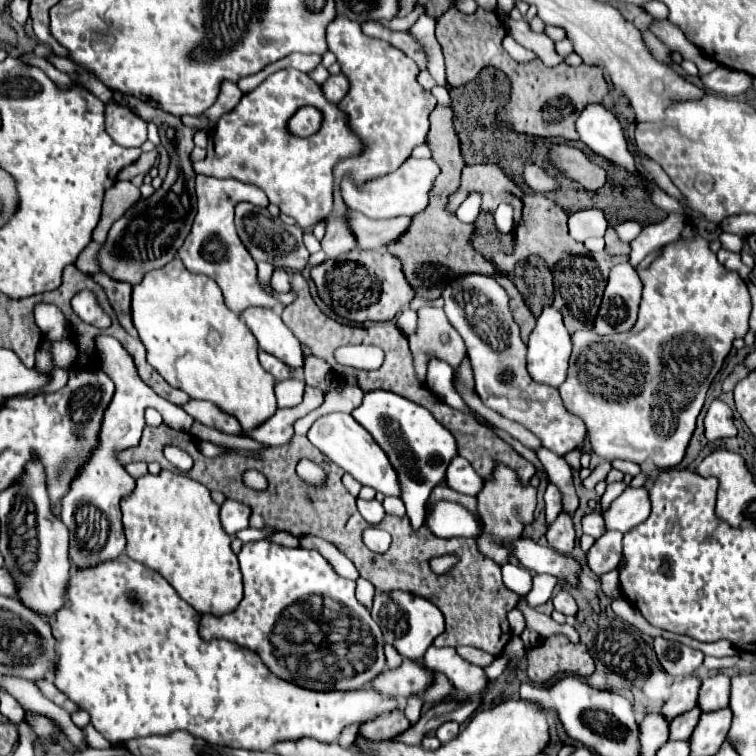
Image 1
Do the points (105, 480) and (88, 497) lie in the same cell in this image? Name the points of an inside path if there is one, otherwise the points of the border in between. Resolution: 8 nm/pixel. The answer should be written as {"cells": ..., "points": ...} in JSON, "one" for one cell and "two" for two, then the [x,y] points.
{"cells":"one","points":[[96,490]]}

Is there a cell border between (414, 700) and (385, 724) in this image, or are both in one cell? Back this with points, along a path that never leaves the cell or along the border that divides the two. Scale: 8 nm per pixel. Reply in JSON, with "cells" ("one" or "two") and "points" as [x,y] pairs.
{"cells":"two","points":[[402,706],[407,719],[412,723],[413,726]]}

